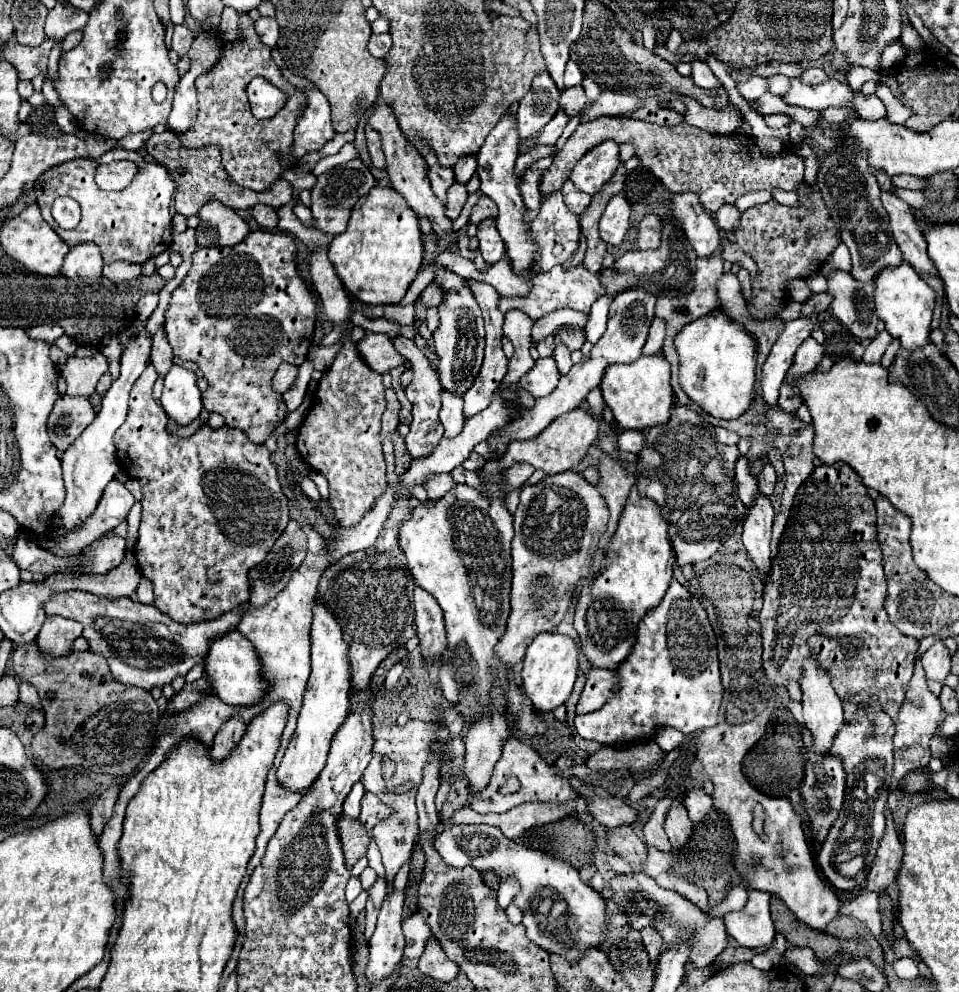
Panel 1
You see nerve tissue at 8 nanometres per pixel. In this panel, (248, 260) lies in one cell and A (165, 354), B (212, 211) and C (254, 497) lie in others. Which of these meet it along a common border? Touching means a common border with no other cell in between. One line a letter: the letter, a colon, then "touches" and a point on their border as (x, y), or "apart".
A: touches (168, 341)
B: touches (225, 245)
C: touches (244, 433)

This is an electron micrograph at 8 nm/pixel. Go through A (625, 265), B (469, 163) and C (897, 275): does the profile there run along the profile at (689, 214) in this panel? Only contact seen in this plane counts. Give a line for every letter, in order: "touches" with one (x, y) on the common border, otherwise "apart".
A: touches (684, 234)
B: apart
C: apart

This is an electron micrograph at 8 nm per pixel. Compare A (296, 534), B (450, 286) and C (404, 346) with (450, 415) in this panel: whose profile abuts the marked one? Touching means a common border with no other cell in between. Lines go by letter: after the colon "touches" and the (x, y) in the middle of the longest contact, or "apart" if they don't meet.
A: apart
B: touches (452, 392)
C: touches (439, 412)

